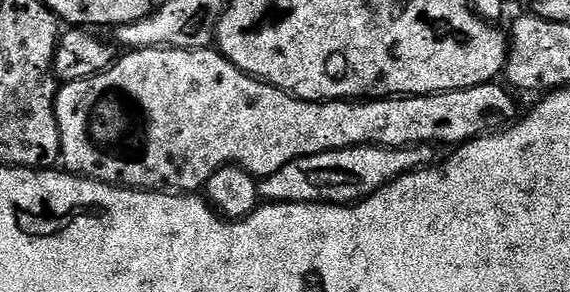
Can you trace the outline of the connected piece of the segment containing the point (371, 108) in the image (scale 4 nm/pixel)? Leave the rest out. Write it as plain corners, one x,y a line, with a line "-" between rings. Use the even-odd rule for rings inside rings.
150,47
147,51
131,51
124,57
116,58
115,63
107,71
100,75
94,75
88,79
78,79
72,83
63,83
59,88
59,96
55,99
55,112
57,113
57,125
61,133
61,163
72,175
82,175
85,179
96,179
99,183
110,183
112,187
126,187
141,191
162,191
164,193
195,193
206,188
209,177
217,173
217,169
238,165
247,170
251,175
262,177
277,173
277,169
285,169
289,161
320,155
326,151
340,151
346,147
414,147
421,143
440,145
439,143
455,143
462,145
471,139
480,139
483,135
489,135
502,131
508,125
516,122
515,99
506,86
499,87
498,82
477,85
460,91
442,91
440,95
412,95
410,97
380,97
366,101
348,101
337,99
322,103
311,103
307,99
295,99
287,95
281,89
272,87
270,83
264,83
261,79
254,79
241,69
237,69
218,50
205,51
176,51
166,47

